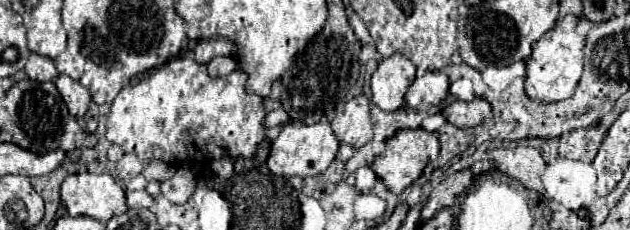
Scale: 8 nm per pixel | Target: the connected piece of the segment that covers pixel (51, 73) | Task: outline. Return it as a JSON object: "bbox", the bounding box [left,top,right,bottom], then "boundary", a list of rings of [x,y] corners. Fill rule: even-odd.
{"bbox":[25,54,57,82],"boundary":[[[29,54],[27,58],[27,64],[25,64],[25,72],[31,80],[35,82],[49,82],[49,80],[55,80],[57,78],[57,68],[53,64],[51,58],[45,58],[41,54]]]}

